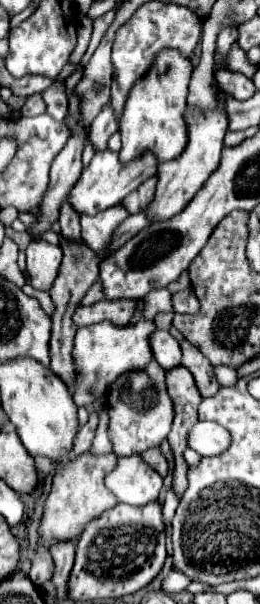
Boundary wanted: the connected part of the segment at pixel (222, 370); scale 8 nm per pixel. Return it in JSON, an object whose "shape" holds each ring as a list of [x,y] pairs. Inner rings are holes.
{"shape":[[[218,365],[218,367],[214,367],[214,375],[216,375],[216,379],[218,379],[218,383],[220,383],[222,387],[230,387],[230,385],[234,385],[234,383],[238,381],[236,369],[232,369],[232,367],[228,367],[228,365]]]}

